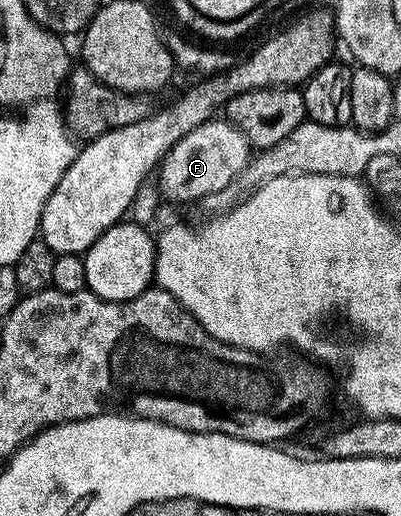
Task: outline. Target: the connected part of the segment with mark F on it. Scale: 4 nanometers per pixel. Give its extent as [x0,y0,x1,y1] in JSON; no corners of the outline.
[156,117,252,202]

